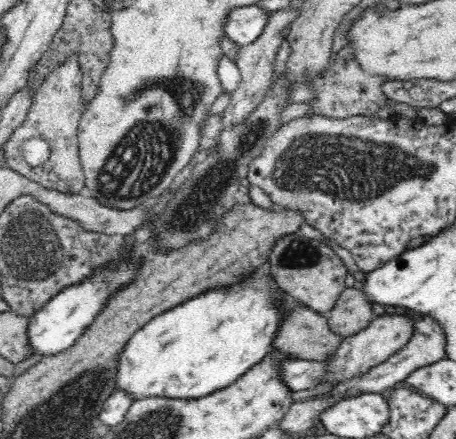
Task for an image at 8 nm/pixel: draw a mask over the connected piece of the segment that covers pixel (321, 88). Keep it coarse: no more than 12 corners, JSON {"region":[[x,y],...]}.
{"region":[[348,42],[323,73],[304,73],[313,116],[371,116],[391,78],[362,67]]}

